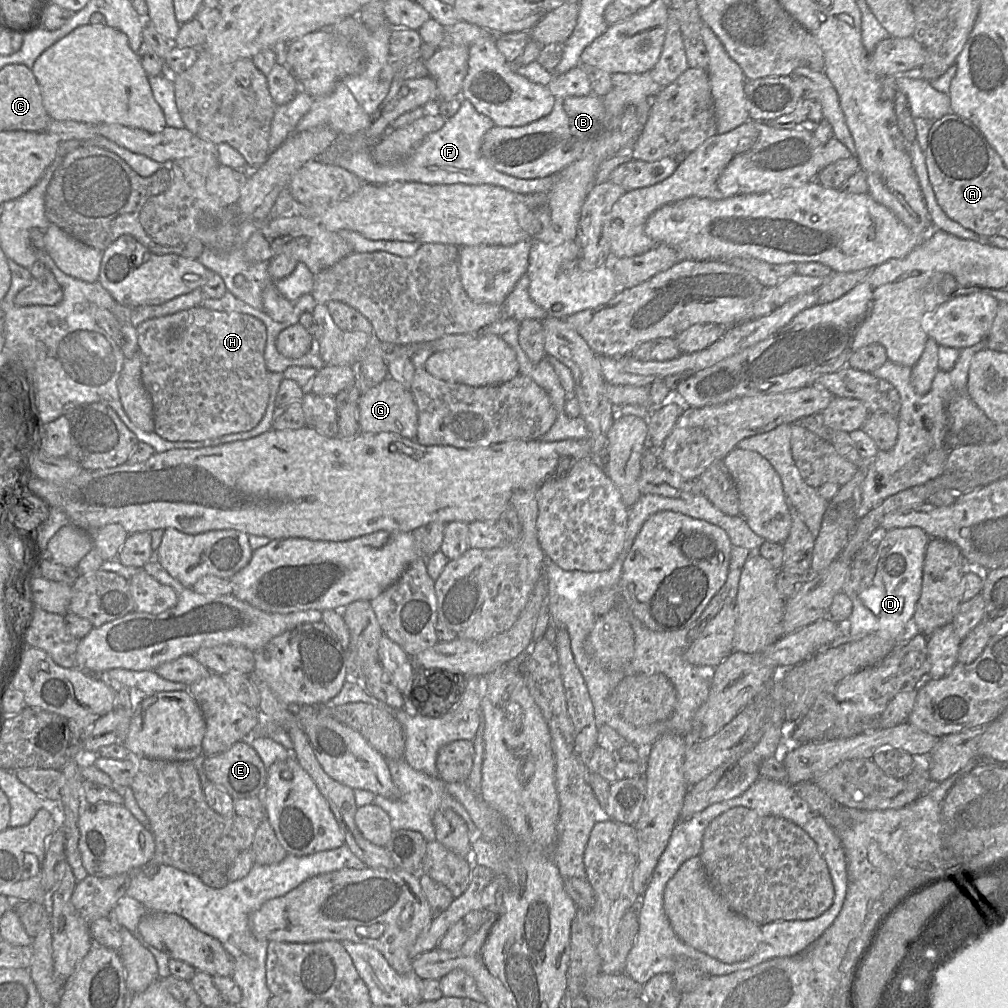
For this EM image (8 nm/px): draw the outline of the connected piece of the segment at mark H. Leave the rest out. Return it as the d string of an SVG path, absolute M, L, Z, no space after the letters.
M202 305L148 319L136 327L141 379L153 404L154 432L164 440L200 441L246 432L262 419L269 400L264 361L267 340L262 321L248 314L211 310Z

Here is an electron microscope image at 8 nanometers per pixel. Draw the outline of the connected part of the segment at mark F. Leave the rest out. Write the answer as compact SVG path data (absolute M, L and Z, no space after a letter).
M462 99L458 112L447 119L443 127L428 134L416 149L405 159L390 165L376 163L369 150L349 154L323 152L324 163L336 164L357 175L363 182L384 184L394 181L427 184L489 184L519 194L547 193L555 183L555 177L521 179L496 170L482 155L481 143L484 134L494 126L493 121L479 113L472 103Z

